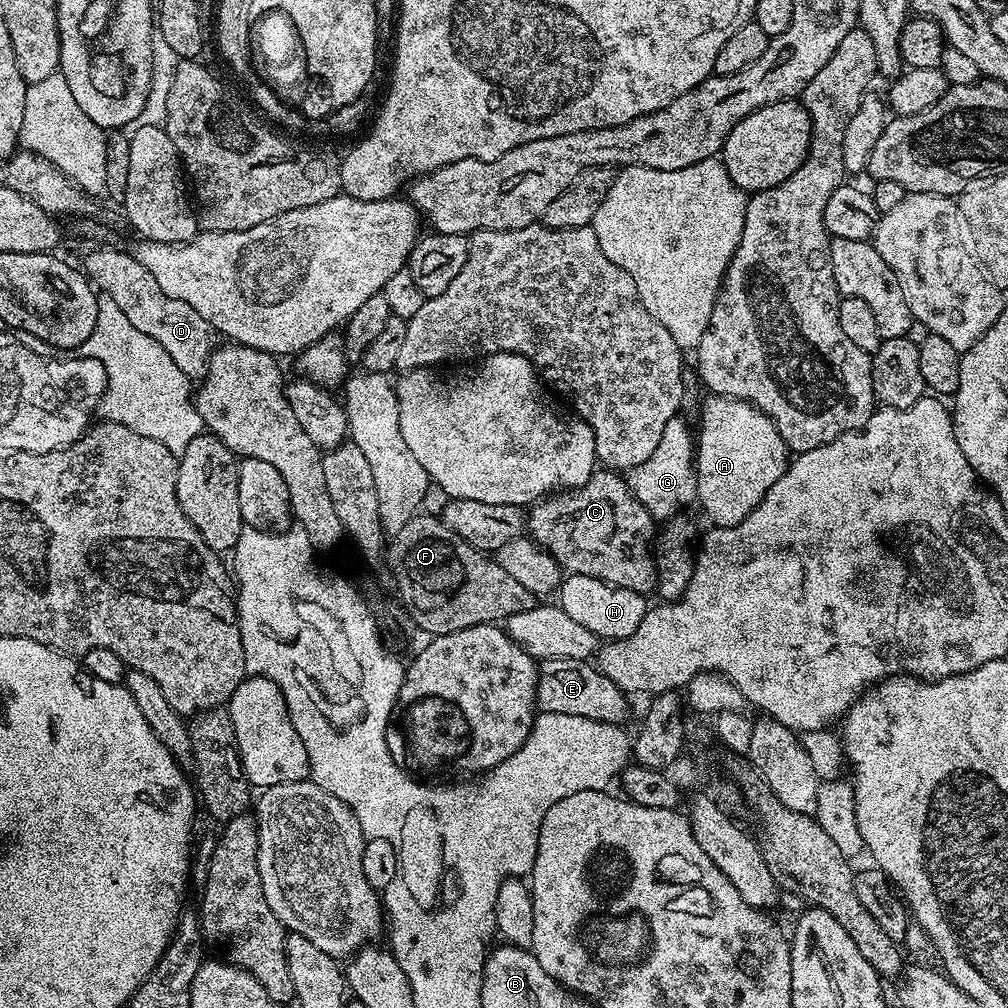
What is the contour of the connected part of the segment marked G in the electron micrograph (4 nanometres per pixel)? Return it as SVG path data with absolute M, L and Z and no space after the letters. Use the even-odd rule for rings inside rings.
M677 414L666 422L662 430L662 439L658 442L654 454L642 462L642 466L629 468L626 473L628 488L646 506L653 521L663 522L672 519L688 503L697 499L696 494L696 457L694 455L694 432L688 429L683 415Z

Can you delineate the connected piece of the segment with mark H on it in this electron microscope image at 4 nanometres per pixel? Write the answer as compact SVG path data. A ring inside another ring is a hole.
M565 575L558 589L558 605L581 626L586 626L601 641L625 640L642 626L642 618L648 612L649 601L645 593L619 588L602 582L593 576Z

